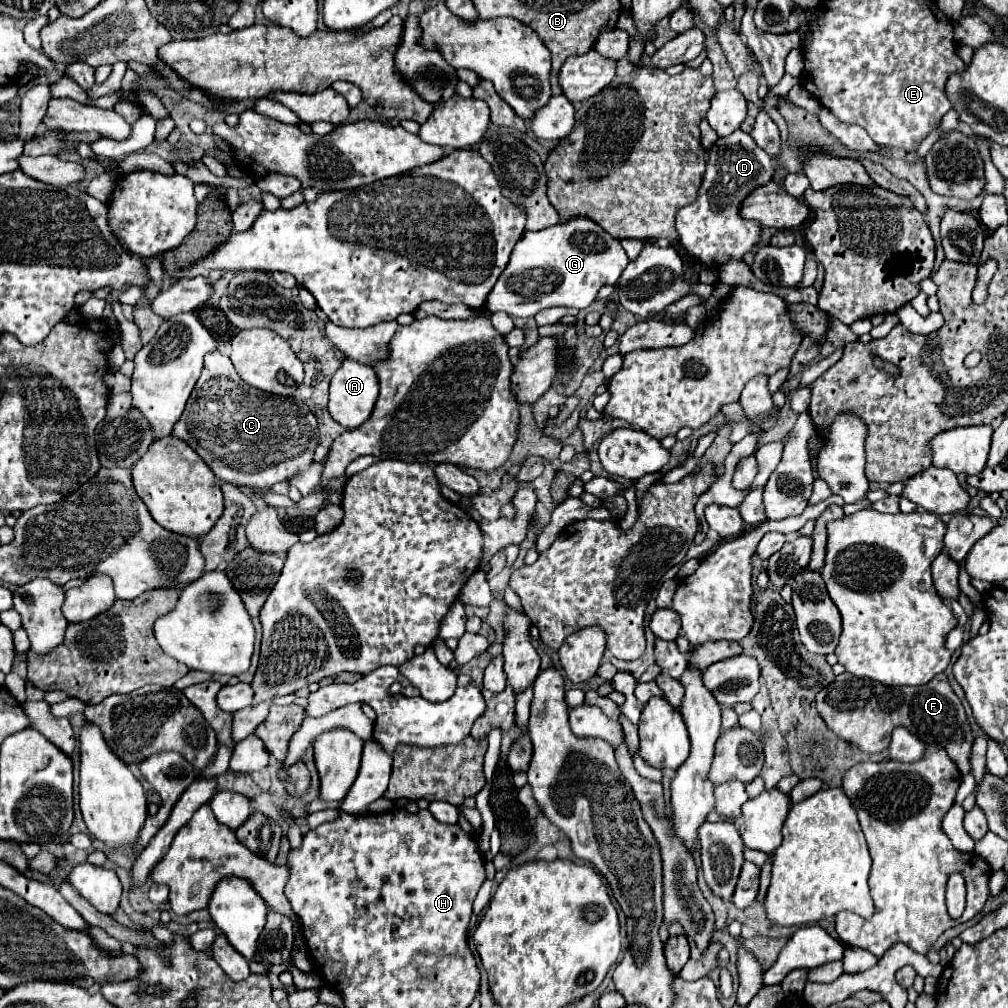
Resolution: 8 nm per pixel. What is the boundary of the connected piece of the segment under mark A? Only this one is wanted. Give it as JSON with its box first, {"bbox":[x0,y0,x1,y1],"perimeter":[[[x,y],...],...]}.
{"bbox":[329,357,379,429],"perimeter":[[[345,357],[343,365],[339,367],[339,371],[331,379],[329,413],[345,429],[357,429],[359,425],[363,425],[371,417],[377,395],[379,395],[379,381],[377,381],[375,371],[365,365],[357,365],[357,361],[349,361],[349,357]]]}

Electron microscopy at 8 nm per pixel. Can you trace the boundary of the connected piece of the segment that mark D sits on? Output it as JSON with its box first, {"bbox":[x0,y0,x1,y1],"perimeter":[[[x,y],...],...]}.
{"bbox":[677,129,773,267],"perimeter":[[[741,129],[733,131],[725,139],[719,139],[711,147],[697,201],[677,211],[677,233],[685,251],[707,267],[715,265],[715,261],[719,265],[729,257],[741,259],[747,251],[751,251],[759,239],[759,225],[743,219],[739,215],[739,205],[751,189],[769,183],[773,173],[773,159],[763,153],[763,149],[757,147],[757,143]]]}

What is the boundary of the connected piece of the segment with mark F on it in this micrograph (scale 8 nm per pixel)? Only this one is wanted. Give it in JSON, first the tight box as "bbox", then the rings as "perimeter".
{"bbox":[815,671,973,773],"perimeter":[[[845,671],[817,693],[815,707],[833,733],[857,745],[865,753],[879,753],[887,749],[891,741],[891,731],[905,725],[927,745],[943,745],[961,773],[971,771],[969,753],[973,745],[973,735],[967,723],[965,709],[953,693],[945,673],[933,677],[921,687],[887,687],[879,681],[861,679]]]}

